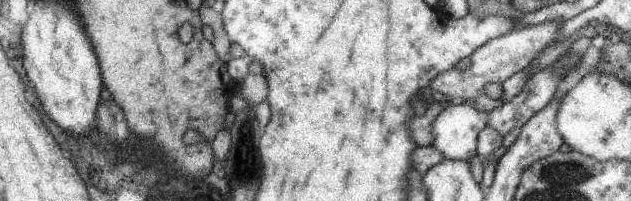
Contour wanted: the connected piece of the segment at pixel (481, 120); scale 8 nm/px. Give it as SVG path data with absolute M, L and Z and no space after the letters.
M449 104L442 109L431 123L431 146L435 147L445 160L467 161L476 156L478 133L487 125L487 112L476 111L470 104Z

